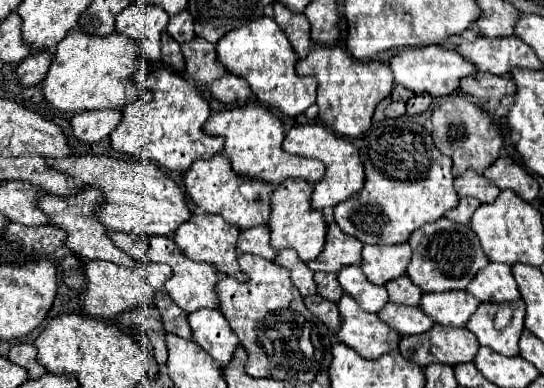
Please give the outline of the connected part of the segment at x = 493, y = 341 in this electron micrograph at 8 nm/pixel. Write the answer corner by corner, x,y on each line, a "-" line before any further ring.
522,299
516,301
514,305
514,319
508,327
496,327
494,325
494,315
498,309
502,309
504,303
482,303
480,309
472,315
472,321
468,321
468,329
478,337
480,345
494,349
500,355
520,355
520,335
524,331
524,317
526,317
526,305

